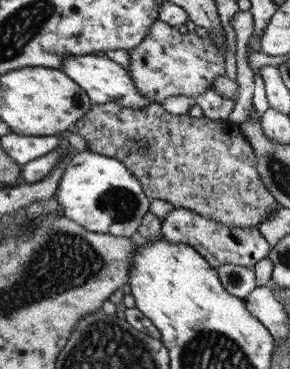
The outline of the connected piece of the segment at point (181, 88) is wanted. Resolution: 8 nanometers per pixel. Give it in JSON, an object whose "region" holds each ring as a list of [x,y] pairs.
{"region":[[[153,21],[148,35],[131,50],[126,71],[136,90],[153,103],[159,104],[170,95],[197,97],[210,87],[215,77],[225,73],[224,57],[213,45],[211,37],[197,37],[191,27],[187,33],[179,33],[176,27],[163,21]]]}

